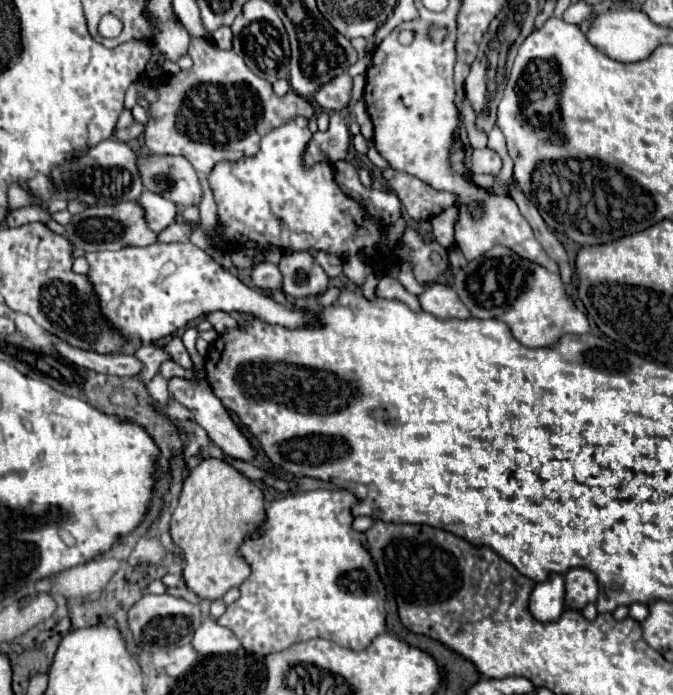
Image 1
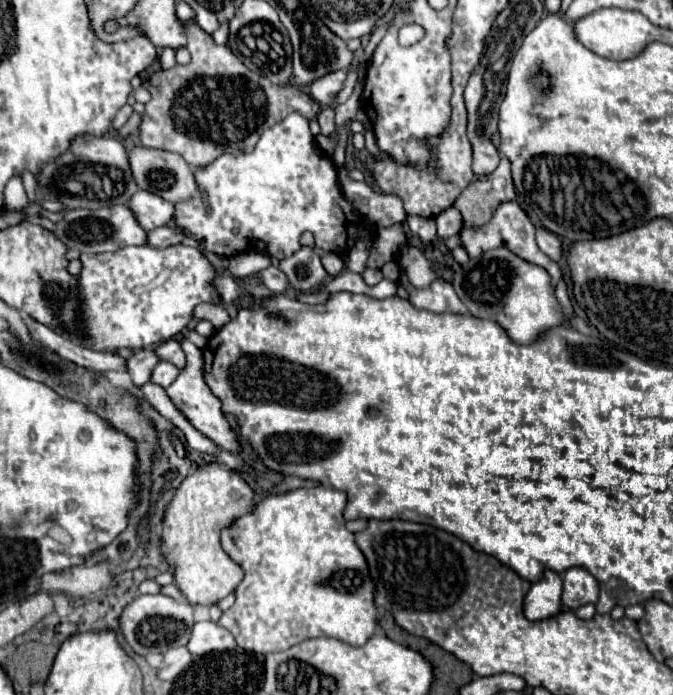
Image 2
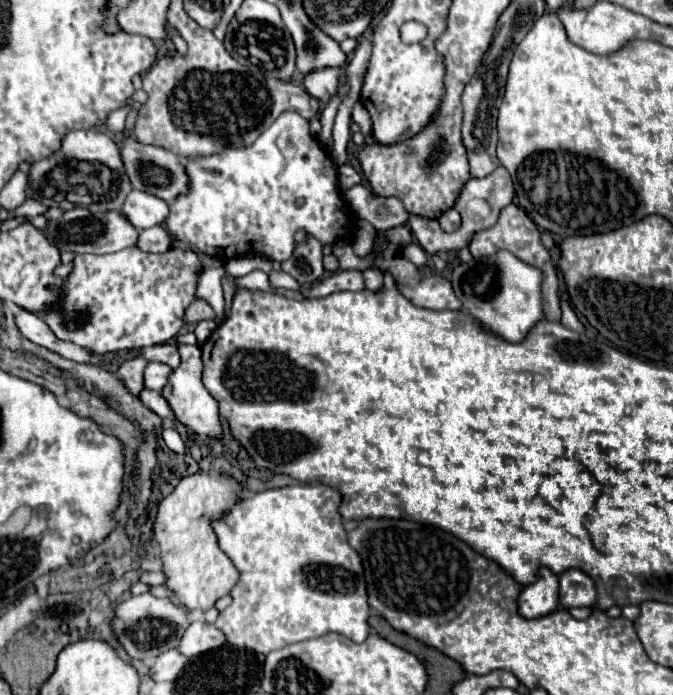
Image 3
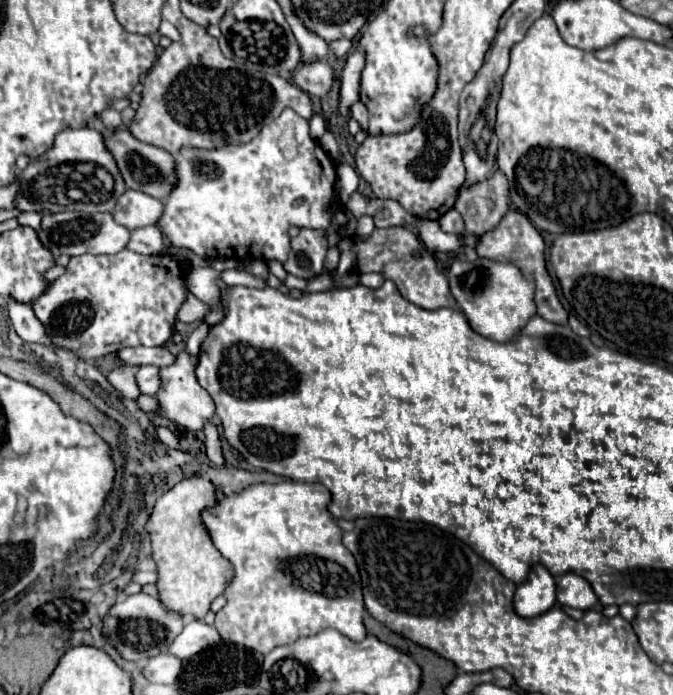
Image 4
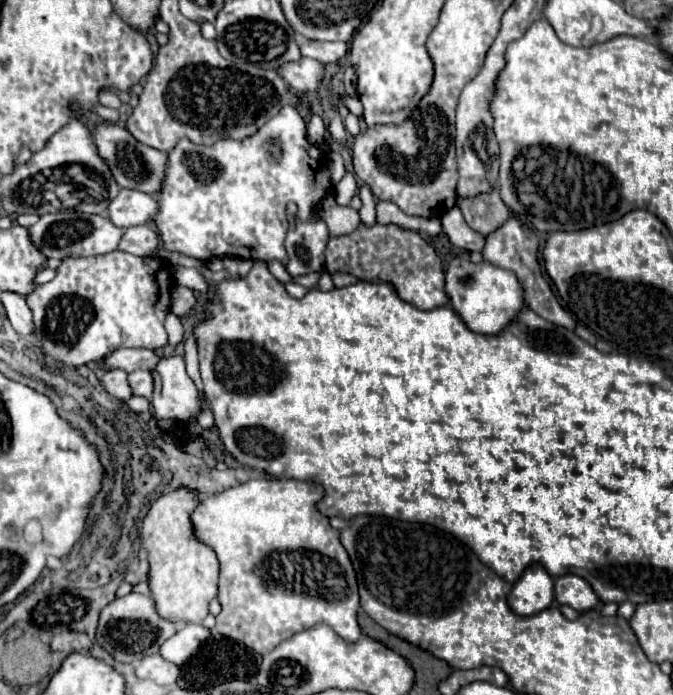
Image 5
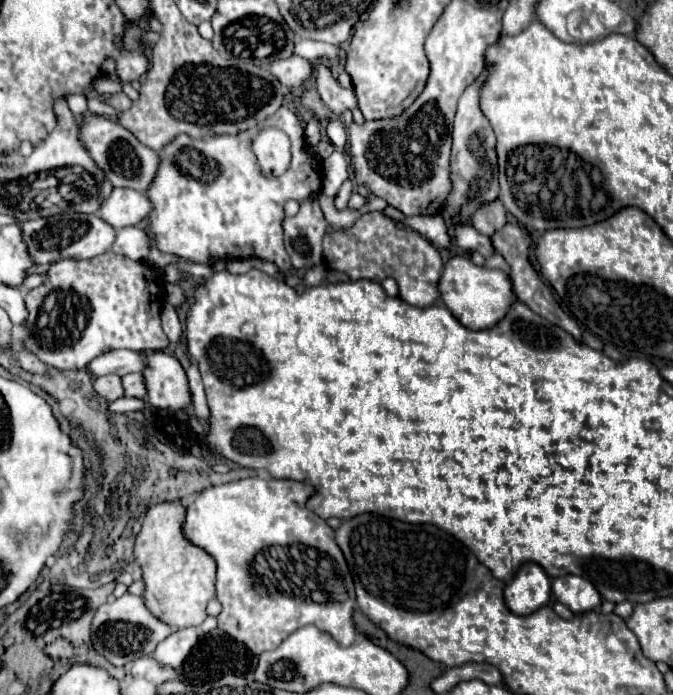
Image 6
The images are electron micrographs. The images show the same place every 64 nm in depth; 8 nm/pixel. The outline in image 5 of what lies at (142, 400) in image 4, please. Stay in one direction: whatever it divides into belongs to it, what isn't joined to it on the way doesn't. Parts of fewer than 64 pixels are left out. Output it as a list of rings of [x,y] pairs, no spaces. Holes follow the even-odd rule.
[[[132,396],[130,400],[124,402],[124,406],[128,410],[132,410],[132,412],[146,412],[146,410],[150,410],[150,402],[146,398],[140,398],[140,396]]]

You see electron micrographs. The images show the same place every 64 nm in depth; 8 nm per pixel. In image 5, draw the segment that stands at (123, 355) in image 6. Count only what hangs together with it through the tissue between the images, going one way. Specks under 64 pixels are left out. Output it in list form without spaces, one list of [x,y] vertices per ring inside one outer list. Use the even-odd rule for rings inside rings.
[[[120,348],[102,358],[100,368],[104,370],[124,370],[124,372],[134,372],[134,370],[152,370],[158,362],[158,354],[146,348]]]

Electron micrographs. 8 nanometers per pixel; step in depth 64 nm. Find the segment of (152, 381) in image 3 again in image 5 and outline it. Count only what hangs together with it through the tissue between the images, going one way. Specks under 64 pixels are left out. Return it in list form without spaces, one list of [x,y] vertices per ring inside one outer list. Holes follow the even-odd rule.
[[[136,370],[128,374],[128,384],[134,396],[144,396],[144,398],[152,396],[152,374],[148,370]]]

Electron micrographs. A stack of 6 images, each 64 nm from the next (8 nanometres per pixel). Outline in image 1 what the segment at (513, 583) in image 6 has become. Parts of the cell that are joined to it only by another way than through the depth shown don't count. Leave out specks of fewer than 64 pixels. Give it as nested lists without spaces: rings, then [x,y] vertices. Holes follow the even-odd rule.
[[[550,574],[548,580],[534,586],[528,608],[532,616],[540,622],[558,620],[564,612],[564,578],[560,574]]]

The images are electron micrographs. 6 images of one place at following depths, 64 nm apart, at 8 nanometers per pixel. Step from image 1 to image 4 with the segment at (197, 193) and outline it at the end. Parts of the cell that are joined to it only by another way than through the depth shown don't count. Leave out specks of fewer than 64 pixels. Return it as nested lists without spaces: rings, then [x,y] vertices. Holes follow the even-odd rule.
[[[124,126],[122,128],[116,128],[110,136],[106,136],[104,138],[104,144],[106,144],[108,152],[112,152],[112,156],[116,160],[116,166],[120,170],[120,176],[124,178],[126,188],[140,190],[140,192],[150,194],[150,196],[160,198],[160,200],[164,196],[168,196],[168,192],[172,190],[172,186],[176,182],[176,176],[174,176],[174,158],[172,158],[170,152],[136,140],[130,134],[130,130],[124,128]]]

